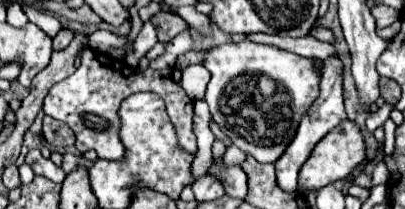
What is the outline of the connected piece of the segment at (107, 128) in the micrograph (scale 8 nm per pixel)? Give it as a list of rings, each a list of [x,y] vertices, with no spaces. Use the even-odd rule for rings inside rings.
[[[85,47],[81,53],[81,65],[77,67],[77,71],[49,89],[43,101],[43,111],[49,117],[67,123],[75,131],[75,137],[77,137],[75,147],[81,153],[95,149],[99,159],[117,161],[123,157],[123,151],[125,151],[119,139],[119,129],[121,129],[121,119],[117,117],[119,101],[123,101],[125,97],[137,91],[153,91],[165,101],[167,115],[173,121],[181,149],[187,153],[195,153],[197,137],[193,133],[193,101],[187,97],[185,89],[181,87],[179,75],[181,71],[175,67],[169,67],[163,71],[147,69],[143,73],[133,73],[133,69],[127,63]]]

